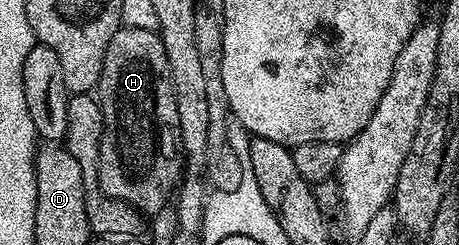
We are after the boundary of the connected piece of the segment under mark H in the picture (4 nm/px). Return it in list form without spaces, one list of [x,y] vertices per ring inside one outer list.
[[[121,27],[109,39],[97,100],[103,112],[103,141],[99,145],[101,191],[129,203],[144,215],[154,215],[169,205],[181,181],[177,103],[165,47],[156,30]]]

